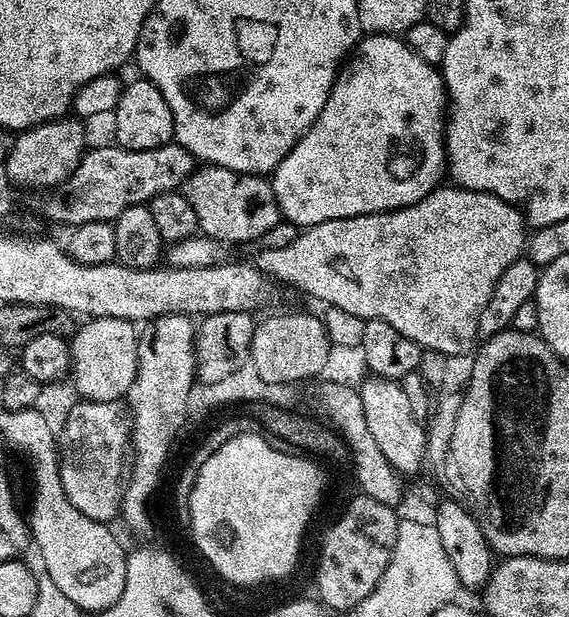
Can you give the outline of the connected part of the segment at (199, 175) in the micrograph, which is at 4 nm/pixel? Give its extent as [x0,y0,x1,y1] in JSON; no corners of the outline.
[184,163,280,243]

